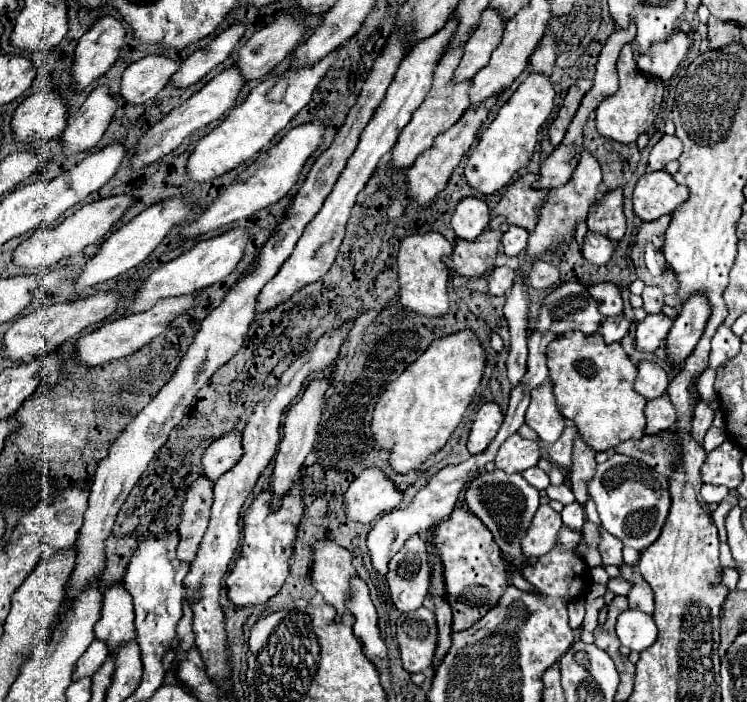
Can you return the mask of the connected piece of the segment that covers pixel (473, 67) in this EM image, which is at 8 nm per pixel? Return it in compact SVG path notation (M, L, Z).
M486 8L480 16L480 24L476 32L472 32L470 40L464 46L464 56L454 72L456 82L470 80L480 68L484 68L490 60L492 50L500 44L504 34L504 20L498 16L496 10Z

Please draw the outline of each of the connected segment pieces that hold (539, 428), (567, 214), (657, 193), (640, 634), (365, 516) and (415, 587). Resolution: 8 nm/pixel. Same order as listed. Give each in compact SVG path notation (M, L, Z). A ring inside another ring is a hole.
M544 382L532 390L532 402L526 412L526 424L540 436L544 444L554 444L564 430L564 416L556 408L552 384Z
M582 150L582 156L580 156L576 172L572 174L572 180L568 180L568 184L564 184L560 188L552 188L546 202L542 204L542 208L538 212L538 224L536 224L536 230L530 234L528 248L526 248L526 252L530 256L530 262L540 252L546 252L548 248L554 248L556 242L566 242L566 244L570 242L576 224L580 220L586 220L588 208L592 206L592 202L596 202L596 190L598 190L600 182L602 182L602 174L600 174L598 160L588 150Z
M648 170L634 188L634 212L642 220L658 220L688 200L690 192L678 184L666 170Z
M628 608L626 612L622 612L618 616L616 634L618 634L618 640L622 642L622 646L642 652L656 642L658 632L656 632L656 624L650 614Z
M378 468L364 470L344 494L346 518L360 524L370 524L400 504L402 492Z
M418 534L408 538L402 550L394 554L386 580L392 602L400 612L412 612L422 606L428 594L430 566L426 558L426 544Z

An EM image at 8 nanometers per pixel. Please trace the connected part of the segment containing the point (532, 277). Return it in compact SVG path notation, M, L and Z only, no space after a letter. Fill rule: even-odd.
M534 260L532 266L530 266L530 272L528 272L528 282L530 282L532 288L550 290L550 288L558 286L560 276L558 276L558 270L552 264L542 262L542 260Z

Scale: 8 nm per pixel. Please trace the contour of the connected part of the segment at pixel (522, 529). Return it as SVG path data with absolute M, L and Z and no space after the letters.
M492 470L492 472L482 472L476 474L466 492L464 492L464 502L474 516L482 520L482 524L492 532L496 544L504 554L514 556L514 566L522 568L524 564L524 554L520 548L520 540L526 534L534 512L540 506L540 494L536 488L532 488L522 474L506 474L504 470Z

